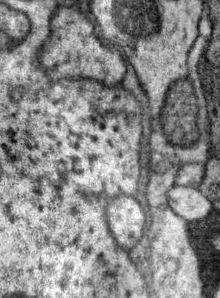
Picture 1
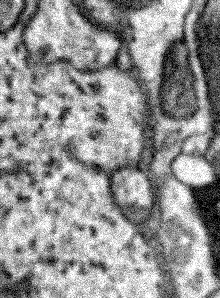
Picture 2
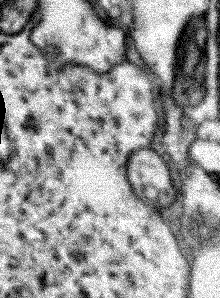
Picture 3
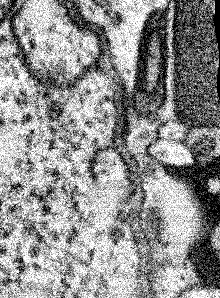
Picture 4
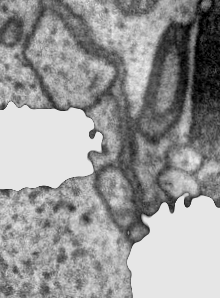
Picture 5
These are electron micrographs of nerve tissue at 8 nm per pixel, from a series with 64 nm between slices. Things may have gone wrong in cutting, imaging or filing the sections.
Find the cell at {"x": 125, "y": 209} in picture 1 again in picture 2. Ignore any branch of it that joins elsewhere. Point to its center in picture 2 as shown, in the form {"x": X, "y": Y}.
{"x": 131, "y": 191}

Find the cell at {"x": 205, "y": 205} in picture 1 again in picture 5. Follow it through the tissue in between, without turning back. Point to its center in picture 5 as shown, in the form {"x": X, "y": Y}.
{"x": 182, "y": 187}

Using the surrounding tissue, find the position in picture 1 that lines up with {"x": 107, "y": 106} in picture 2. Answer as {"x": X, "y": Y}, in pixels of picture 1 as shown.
{"x": 104, "y": 135}

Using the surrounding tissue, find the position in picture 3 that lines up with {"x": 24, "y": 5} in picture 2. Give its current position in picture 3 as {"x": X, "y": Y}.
{"x": 33, "y": 7}

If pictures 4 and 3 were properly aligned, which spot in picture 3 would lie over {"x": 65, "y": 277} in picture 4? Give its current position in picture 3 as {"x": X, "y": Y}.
{"x": 105, "y": 277}

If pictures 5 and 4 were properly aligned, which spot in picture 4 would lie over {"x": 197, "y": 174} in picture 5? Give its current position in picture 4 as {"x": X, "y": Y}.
{"x": 182, "y": 141}

